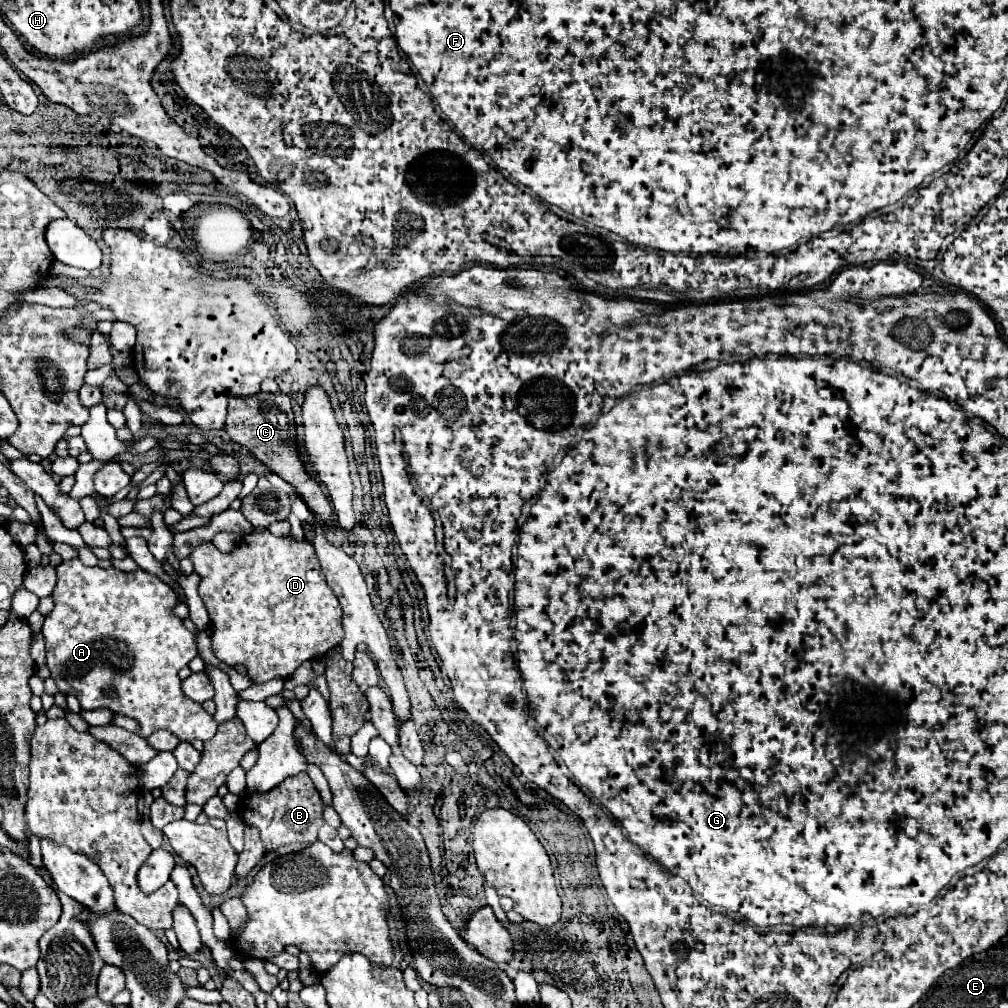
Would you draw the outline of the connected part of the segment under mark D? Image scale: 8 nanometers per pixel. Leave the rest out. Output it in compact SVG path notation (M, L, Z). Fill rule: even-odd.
M268 530L250 532L232 552L220 552L212 542L204 542L188 556L194 572L200 576L198 594L210 614L212 650L228 666L244 664L254 684L274 678L290 678L304 660L324 656L332 646L342 642L342 608L336 594L326 584L320 562L310 542L296 542L290 536L278 538Z

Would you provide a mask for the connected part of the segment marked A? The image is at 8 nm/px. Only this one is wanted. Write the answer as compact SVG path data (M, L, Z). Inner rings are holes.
M78 558L64 560L56 566L56 576L58 582L50 594L54 610L46 616L42 634L46 640L46 666L54 676L58 690L62 694L76 696L82 710L110 708L116 714L140 720L144 738L156 730L168 730L178 740L186 742L210 740L218 730L214 716L210 716L202 704L190 700L180 688L182 680L178 678L178 670L188 666L188 662L196 656L196 644L194 634L188 632L182 626L182 620L172 612L178 602L174 590L144 570L126 574L116 568L90 568ZM102 658L124 658L124 670L104 662ZM156 706L162 706L162 716L156 714Z

